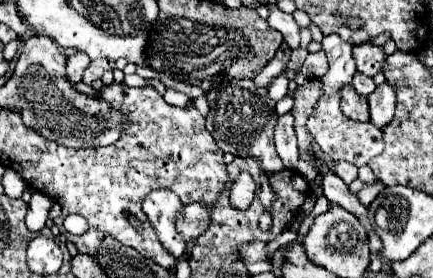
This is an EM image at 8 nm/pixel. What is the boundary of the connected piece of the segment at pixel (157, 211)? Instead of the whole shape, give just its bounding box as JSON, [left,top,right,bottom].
[143,190,187,258]

